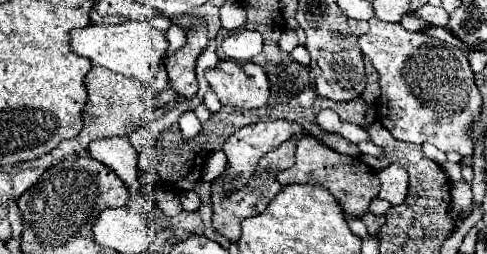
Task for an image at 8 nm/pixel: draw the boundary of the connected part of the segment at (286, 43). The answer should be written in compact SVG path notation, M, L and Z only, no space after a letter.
M282 30L282 34L279 40L279 46L286 52L292 52L296 46L299 45L296 32L294 30Z

